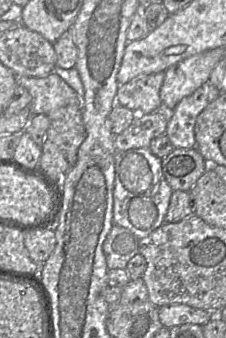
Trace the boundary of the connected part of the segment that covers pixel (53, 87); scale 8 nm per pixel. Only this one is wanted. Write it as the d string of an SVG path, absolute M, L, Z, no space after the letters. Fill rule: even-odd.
M53 72L44 77L16 75L16 84L27 89L32 97L31 115L53 114L79 99L75 90Z

